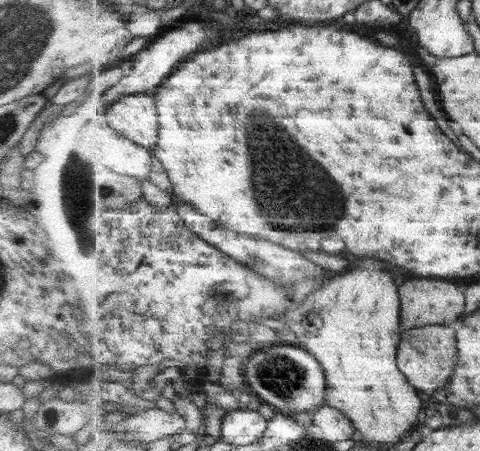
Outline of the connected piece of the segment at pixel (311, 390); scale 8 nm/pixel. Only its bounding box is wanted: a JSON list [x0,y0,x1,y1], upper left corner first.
[244,343,327,419]

